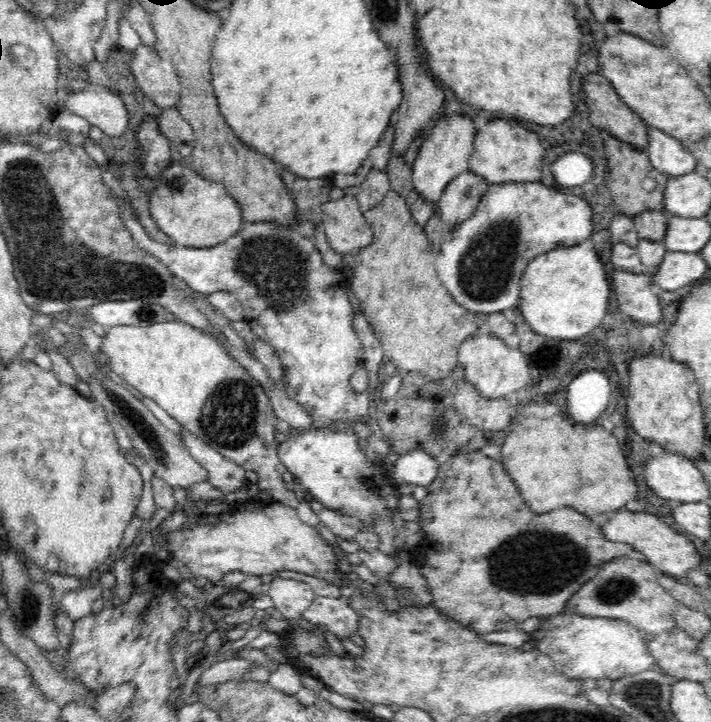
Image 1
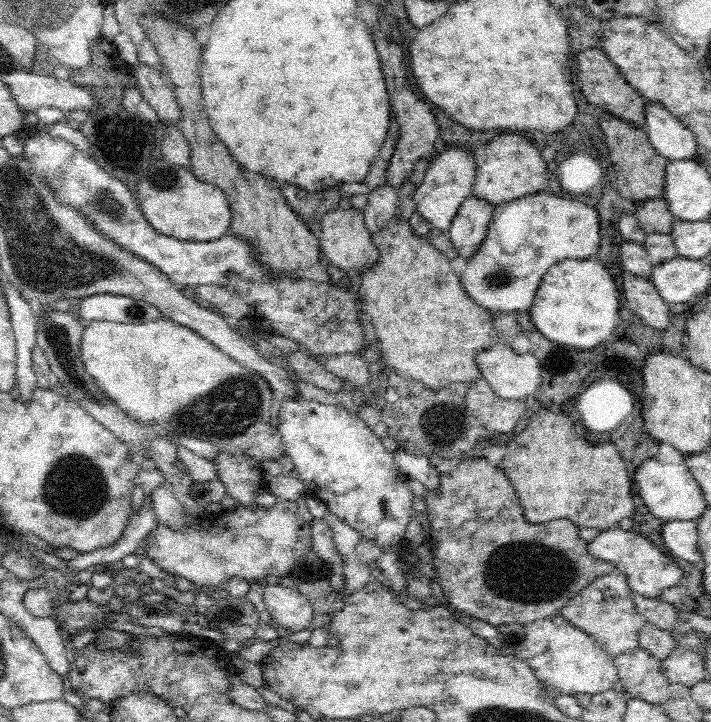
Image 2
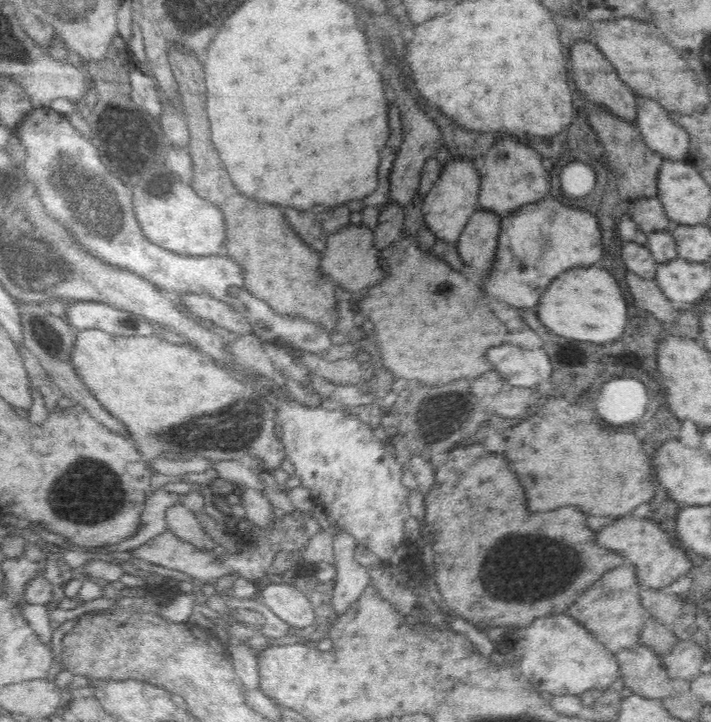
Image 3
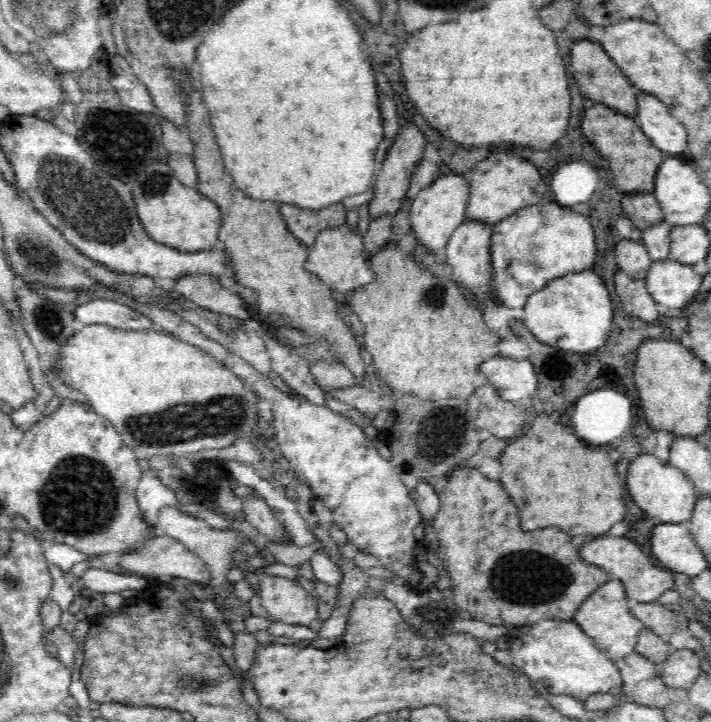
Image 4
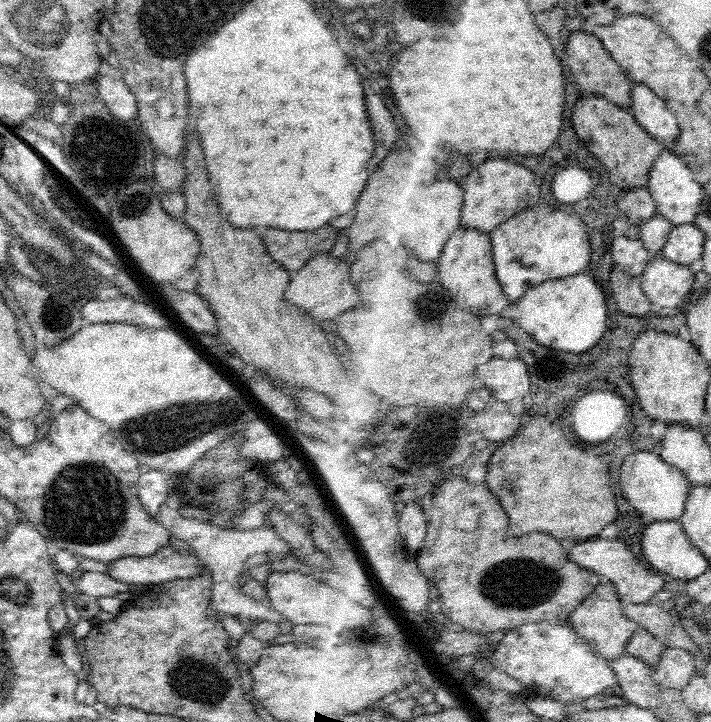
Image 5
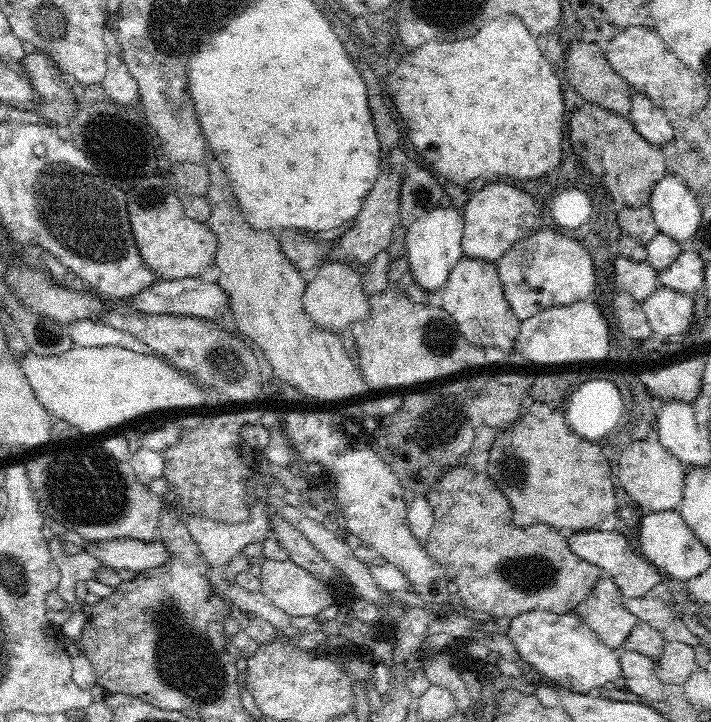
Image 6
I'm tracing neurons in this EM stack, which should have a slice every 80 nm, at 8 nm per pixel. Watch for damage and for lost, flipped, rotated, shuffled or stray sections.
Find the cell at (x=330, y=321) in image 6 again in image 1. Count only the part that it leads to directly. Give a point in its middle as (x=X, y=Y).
(x=345, y=230)

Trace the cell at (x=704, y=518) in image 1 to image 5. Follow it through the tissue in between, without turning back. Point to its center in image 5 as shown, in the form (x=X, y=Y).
(x=666, y=546)

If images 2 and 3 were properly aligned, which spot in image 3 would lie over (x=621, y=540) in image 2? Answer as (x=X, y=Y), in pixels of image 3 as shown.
(x=639, y=525)

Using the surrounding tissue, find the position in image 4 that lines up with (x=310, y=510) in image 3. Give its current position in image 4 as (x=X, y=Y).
(x=308, y=506)

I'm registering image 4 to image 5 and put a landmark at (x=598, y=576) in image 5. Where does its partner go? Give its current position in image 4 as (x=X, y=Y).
(x=604, y=577)

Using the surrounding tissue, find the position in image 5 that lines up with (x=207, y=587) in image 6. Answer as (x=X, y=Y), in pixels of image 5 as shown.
(x=214, y=600)

